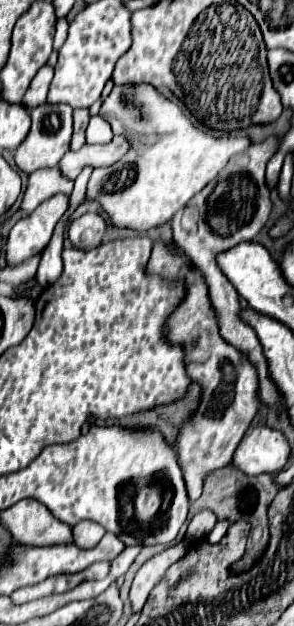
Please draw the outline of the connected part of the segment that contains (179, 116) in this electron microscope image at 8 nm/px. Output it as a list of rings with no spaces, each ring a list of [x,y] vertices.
[[[145,84],[113,88],[113,92],[103,102],[99,114],[109,122],[114,134],[124,135],[132,143],[131,150],[119,162],[107,168],[93,170],[83,200],[83,202],[97,202],[109,216],[111,226],[115,228],[131,228],[137,232],[145,232],[149,228],[169,222],[177,210],[185,208],[185,204],[225,168],[231,156],[243,152],[251,144],[247,138],[231,138],[229,134],[213,138],[211,132],[201,124],[197,124],[191,116],[187,116],[187,112],[179,108],[177,102],[163,98],[155,88]]]

